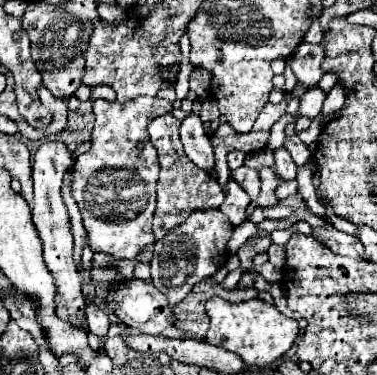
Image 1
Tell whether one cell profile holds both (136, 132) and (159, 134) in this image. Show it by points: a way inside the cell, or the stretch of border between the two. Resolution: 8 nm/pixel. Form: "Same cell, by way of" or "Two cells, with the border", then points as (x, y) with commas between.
Two cells, with the border (154, 214), (157, 206), (156, 188), (160, 173), (160, 161), (156, 147), (150, 140), (147, 127), (154, 118), (170, 113)

